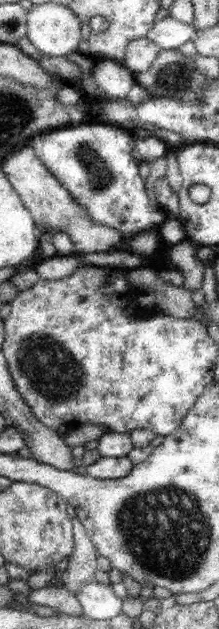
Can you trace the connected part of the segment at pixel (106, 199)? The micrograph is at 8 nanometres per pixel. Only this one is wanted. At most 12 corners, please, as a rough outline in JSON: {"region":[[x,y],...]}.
{"region":[[101,120],[30,145],[92,223],[134,238],[168,218],[131,130]]}

